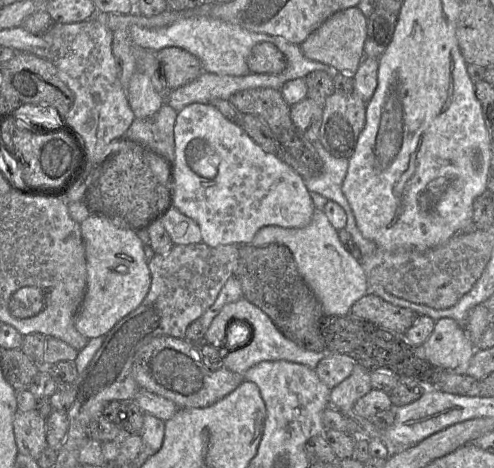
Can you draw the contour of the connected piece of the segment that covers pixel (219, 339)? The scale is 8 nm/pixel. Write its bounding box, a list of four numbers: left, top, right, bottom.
[204,297,330,374]

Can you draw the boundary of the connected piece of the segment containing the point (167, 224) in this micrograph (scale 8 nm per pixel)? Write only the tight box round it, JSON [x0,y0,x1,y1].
[161,207,202,246]

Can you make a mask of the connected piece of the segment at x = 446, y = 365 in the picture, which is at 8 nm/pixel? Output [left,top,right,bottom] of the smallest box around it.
[422,318,475,371]

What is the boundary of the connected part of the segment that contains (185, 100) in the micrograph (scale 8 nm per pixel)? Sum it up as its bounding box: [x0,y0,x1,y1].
[166,72,289,112]

